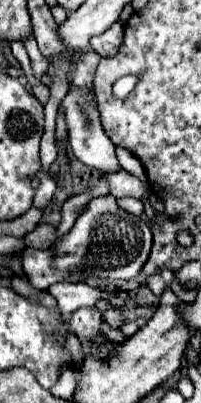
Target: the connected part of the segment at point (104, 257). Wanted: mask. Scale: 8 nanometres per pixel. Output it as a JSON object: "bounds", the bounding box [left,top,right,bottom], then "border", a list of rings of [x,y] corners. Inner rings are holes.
{"bounds":[23,197,151,289],"border":[[[97,197],[91,199],[87,211],[77,217],[73,229],[61,237],[51,251],[31,249],[23,251],[23,269],[35,289],[47,289],[57,281],[77,283],[87,275],[111,277],[111,279],[133,279],[139,275],[139,269],[149,257],[151,251],[151,229],[137,215],[131,215],[115,205],[115,197]],[[51,267],[55,273],[51,273]]]}

